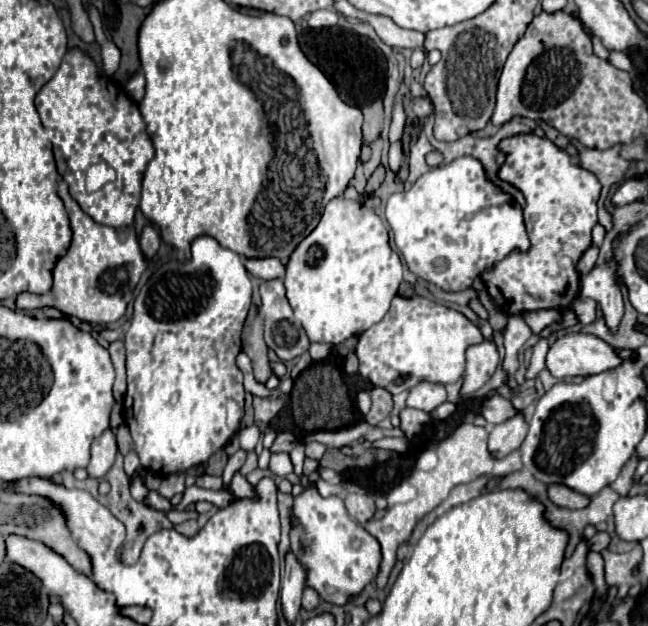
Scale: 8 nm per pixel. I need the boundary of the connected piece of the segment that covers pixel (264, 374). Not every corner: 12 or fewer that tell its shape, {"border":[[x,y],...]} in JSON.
{"border":[[250,309],[242,329],[242,351],[252,359],[256,381],[272,375],[262,319]]}

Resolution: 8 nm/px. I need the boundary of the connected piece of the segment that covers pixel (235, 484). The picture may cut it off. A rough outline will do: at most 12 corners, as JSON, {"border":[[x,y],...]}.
{"border":[[240,473],[234,475],[230,493],[256,499],[254,485]]}

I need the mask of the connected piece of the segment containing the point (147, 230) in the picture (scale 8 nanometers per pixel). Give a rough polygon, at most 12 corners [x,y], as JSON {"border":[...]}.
{"border":[[152,225],[140,235],[140,247],[148,261],[160,247],[160,237]]}

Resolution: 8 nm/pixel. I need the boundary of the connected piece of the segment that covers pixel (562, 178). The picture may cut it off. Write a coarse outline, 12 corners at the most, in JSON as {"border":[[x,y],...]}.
{"border":[[538,135],[500,143],[530,251],[482,275],[506,315],[576,325],[600,181]]}

